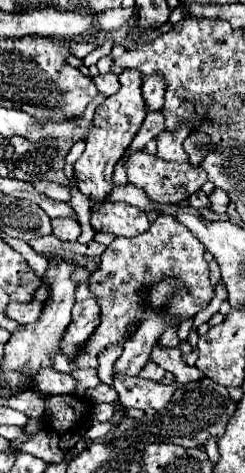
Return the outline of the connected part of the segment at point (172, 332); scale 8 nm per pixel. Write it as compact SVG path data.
M165 329L165 333L159 337L159 341L157 341L157 345L159 347L163 347L163 349L167 349L167 347L177 347L181 343L181 339L179 339L179 335L177 335L177 329Z

